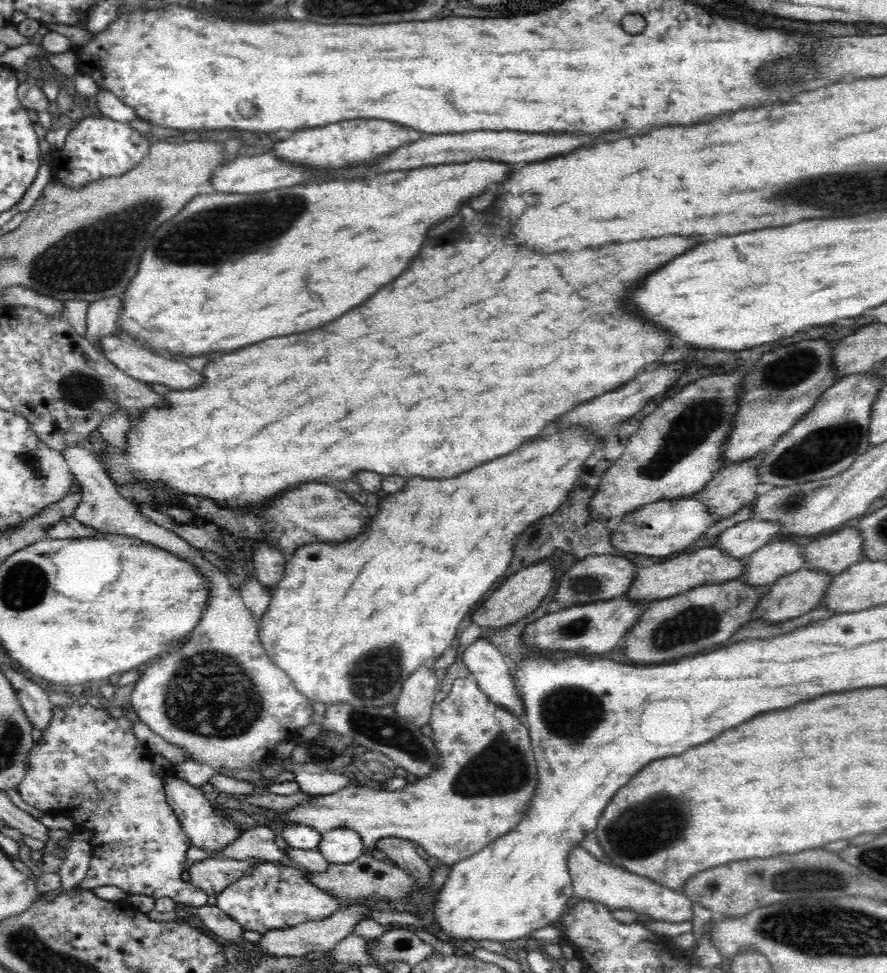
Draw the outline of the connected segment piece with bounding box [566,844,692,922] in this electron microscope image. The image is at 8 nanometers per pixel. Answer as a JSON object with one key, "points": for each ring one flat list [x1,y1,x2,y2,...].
{"points":[[579,844,576,848,572,848,566,861,568,861,568,870,572,876,573,892,584,900,604,903,611,909,630,909,638,915,646,914,656,921,688,922,692,920,692,900,683,892,664,888,622,867,604,863]]}

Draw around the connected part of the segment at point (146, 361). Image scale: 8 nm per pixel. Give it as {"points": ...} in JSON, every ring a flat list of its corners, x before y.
{"points":[[117,333,104,336,98,342,98,348,102,354,112,363,115,364,122,372,128,376,136,378,146,383,164,384,173,390,194,390,200,388,204,384,204,366,206,360,178,360,177,358,170,358,162,354,156,354,140,344,135,344,130,341,126,336]]}

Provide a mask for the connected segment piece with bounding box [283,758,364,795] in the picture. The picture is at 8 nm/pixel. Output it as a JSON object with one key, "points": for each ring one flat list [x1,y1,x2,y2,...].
{"points":[[285,759,284,772,294,773,295,781,300,790,306,794,332,794,348,785,361,785,344,774,334,774,325,770,315,769,312,762,298,764,292,759]]}

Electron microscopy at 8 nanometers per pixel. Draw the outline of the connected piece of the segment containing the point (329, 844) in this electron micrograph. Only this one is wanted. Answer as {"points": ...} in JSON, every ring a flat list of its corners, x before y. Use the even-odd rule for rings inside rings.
{"points":[[336,828,324,832,318,850,332,864,348,864,365,854,361,836,349,828]]}

